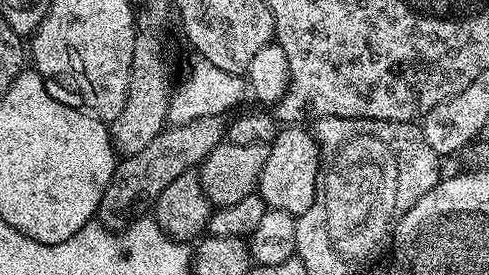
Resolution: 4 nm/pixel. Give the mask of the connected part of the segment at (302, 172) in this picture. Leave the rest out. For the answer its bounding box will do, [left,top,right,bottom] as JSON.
[256,125,320,217]

